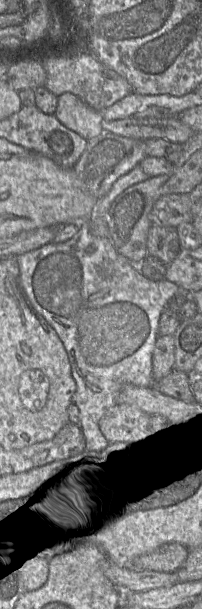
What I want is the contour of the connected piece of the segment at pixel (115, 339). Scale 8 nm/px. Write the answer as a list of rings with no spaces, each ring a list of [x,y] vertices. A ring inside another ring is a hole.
[[[88,220],[77,224],[78,233],[68,241],[50,242],[16,258],[19,282],[25,297],[32,308],[54,329],[66,350],[71,375],[76,384],[72,404],[79,410],[79,427],[85,439],[86,457],[92,457],[89,449],[97,454],[106,454],[107,445],[103,440],[99,421],[110,408],[119,404],[118,396],[122,388],[127,384],[154,388],[152,356],[159,335],[160,315],[180,287],[166,280],[148,280],[134,263],[116,251],[109,237],[91,236],[88,233]],[[92,243],[95,251],[88,254],[86,249]]]

